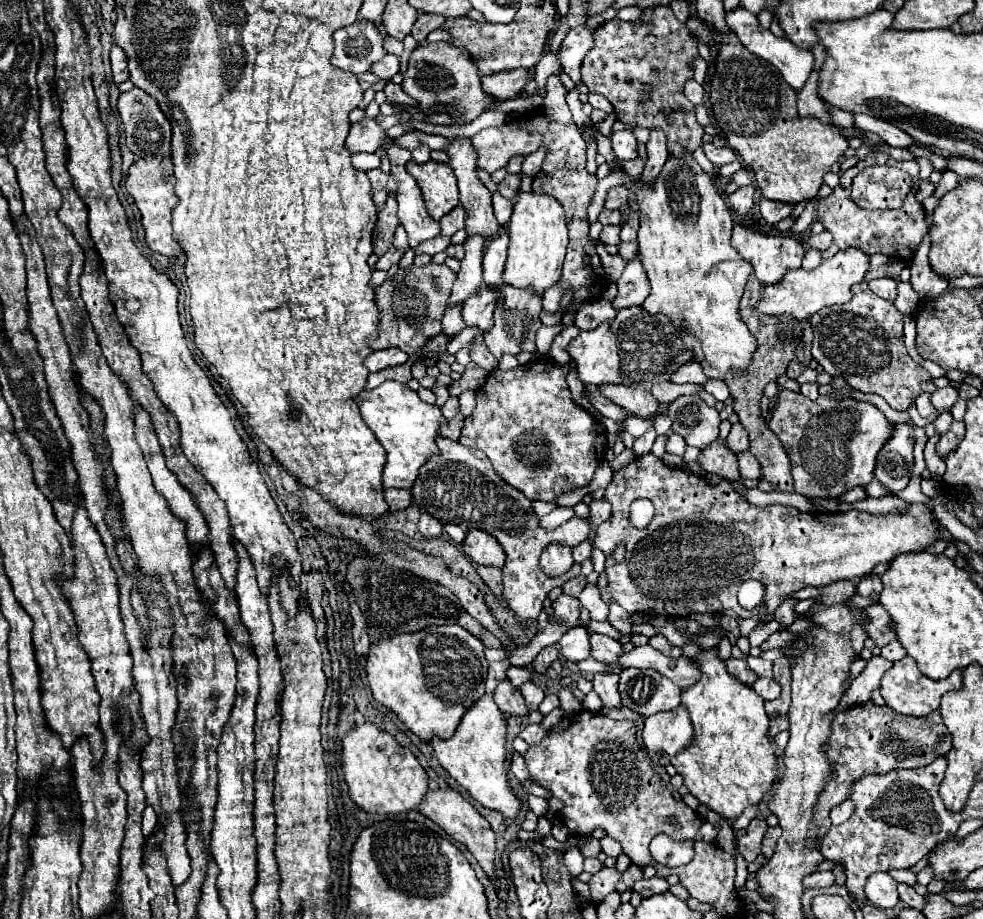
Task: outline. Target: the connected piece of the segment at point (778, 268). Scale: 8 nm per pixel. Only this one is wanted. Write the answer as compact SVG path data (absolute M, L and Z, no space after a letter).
M735 224L733 226L733 236L731 236L733 248L739 252L739 256L743 260L747 260L753 270L755 276L763 282L763 284L775 284L775 280L781 280L783 272L789 268L801 268L801 260L807 254L807 248L803 242L799 242L793 234L763 234L751 226L745 224Z

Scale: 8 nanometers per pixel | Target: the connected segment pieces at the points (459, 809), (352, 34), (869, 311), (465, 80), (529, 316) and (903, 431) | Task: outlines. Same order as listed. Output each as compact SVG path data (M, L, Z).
M449 786L447 788L437 788L437 790L429 788L417 810L423 816L431 818L437 826L441 826L455 842L465 844L473 852L473 856L477 858L477 862L485 870L485 874L491 878L493 886L495 888L499 886L499 882L497 882L497 878L493 874L495 872L495 866L493 866L493 858L495 858L495 836L493 836L493 830L491 830L489 822L455 788L449 788Z
M357 20L333 34L335 52L331 64L339 70L361 74L371 68L373 62L385 56L381 34L373 24Z
M859 282L851 288L853 298L845 304L835 304L821 308L811 316L811 328L813 328L813 358L823 366L823 370L831 376L843 376L855 390L859 392L873 392L887 400L887 404L895 410L907 410L909 404L917 398L919 392L933 393L937 387L931 382L929 372L919 366L905 350L903 344L903 314L893 306L893 302L887 302L873 294L867 286L867 282Z
M423 42L419 44L407 64L407 72L403 74L401 82L403 90L419 102L419 108L423 112L429 112L427 108L431 104L455 104L461 108L461 122L475 120L489 104L493 104L491 96L487 96L481 90L479 74L475 72L475 66L471 64L471 58L463 48L455 48L449 42Z
M501 284L495 306L495 326L491 332L485 334L487 348L495 354L495 358L501 358L503 354L517 356L519 352L535 352L535 332L541 328L539 312L541 308L541 294L537 294L533 288L515 288L511 284Z
M893 424L891 438L879 450L875 468L875 478L893 492L903 490L909 482L909 472L913 468L913 446L913 424Z

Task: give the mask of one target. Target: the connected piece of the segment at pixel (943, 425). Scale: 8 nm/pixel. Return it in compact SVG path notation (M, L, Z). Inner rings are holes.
M941 412L937 418L935 418L935 430L937 430L937 434L945 434L945 430L949 430L949 426L953 424L953 416L951 416L951 412Z

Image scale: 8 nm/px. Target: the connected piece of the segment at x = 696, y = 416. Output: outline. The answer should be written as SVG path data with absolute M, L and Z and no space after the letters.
M679 396L677 400L673 400L667 406L667 416L671 418L673 426L671 430L679 436L685 438L685 442L689 446L697 446L697 448L707 448L711 442L717 440L719 436L719 412L713 406L707 406L699 396Z

